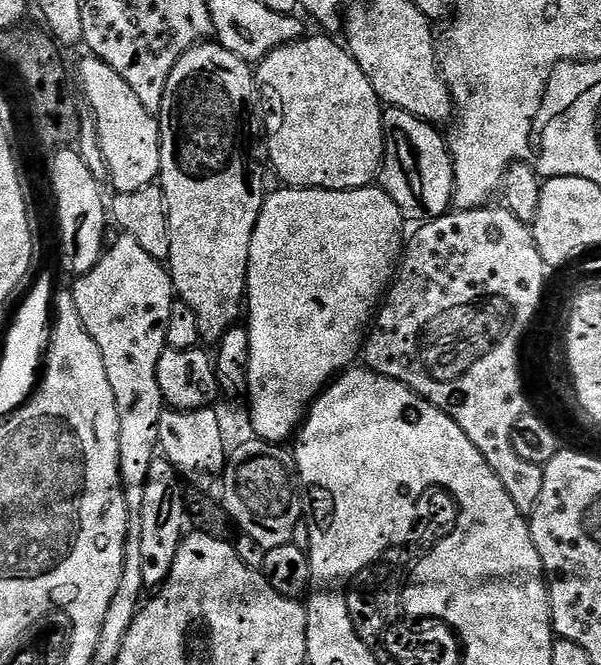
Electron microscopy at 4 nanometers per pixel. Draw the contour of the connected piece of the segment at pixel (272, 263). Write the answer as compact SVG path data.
M369 186L367 188L355 188L349 192L335 192L334 190L326 190L325 188L290 188L283 187L278 190L278 194L270 194L265 196L264 205L260 211L258 222L254 226L254 234L250 238L250 262L248 263L248 291L246 293L246 320L248 316L248 324L246 323L246 331L249 336L249 364L248 378L246 383L246 391L248 390L248 400L246 399L246 407L249 416L253 422L253 430L255 435L261 440L267 440L269 444L283 445L285 442L291 441L297 435L298 429L306 419L306 413L312 407L317 396L332 383L333 379L345 371L353 363L352 360L361 355L362 345L366 339L366 333L369 331L370 325L373 323L374 317L398 271L398 261L402 255L402 236L400 240L400 231L406 227L406 221L400 215L398 206L392 201L389 196L384 193L384 189L379 186Z

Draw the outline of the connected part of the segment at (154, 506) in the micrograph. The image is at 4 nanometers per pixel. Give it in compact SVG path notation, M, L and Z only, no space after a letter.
M157 454L154 462L150 462L150 478L146 478L146 494L142 498L142 582L145 589L156 590L166 582L174 558L178 558L180 542L186 535L184 516L186 488L182 477L164 455Z

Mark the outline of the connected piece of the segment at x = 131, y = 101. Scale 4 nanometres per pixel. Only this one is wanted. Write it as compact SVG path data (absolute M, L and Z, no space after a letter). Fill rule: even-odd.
M88 54L81 62L76 76L80 79L80 88L84 91L84 100L87 111L92 113L98 126L98 142L102 146L102 154L106 158L108 167L108 180L113 184L116 192L133 192L142 190L146 186L157 183L160 178L160 163L162 162L162 150L160 149L160 121L142 102L138 102L138 94L126 86L122 74L110 70L106 62L98 57Z

